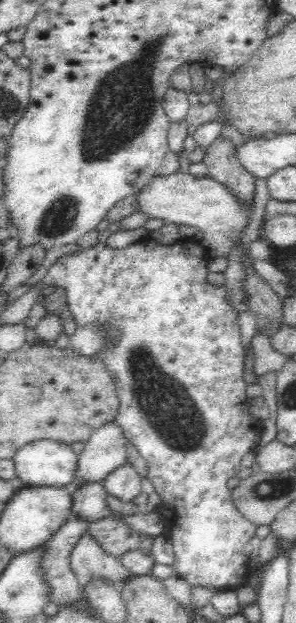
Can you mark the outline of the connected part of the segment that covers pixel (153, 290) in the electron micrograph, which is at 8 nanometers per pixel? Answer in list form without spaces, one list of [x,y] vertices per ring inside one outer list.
[[[202,241],[175,242],[174,244],[163,245],[156,242],[139,242],[131,244],[127,248],[111,249],[109,246],[95,244],[88,250],[76,251],[73,254],[67,253],[56,260],[49,268],[40,282],[40,289],[47,286],[63,288],[66,292],[67,304],[76,326],[87,326],[93,322],[100,322],[110,326],[110,330],[118,330],[120,335],[118,341],[110,347],[99,349],[94,355],[102,362],[105,370],[115,381],[117,396],[119,397],[119,410],[117,411],[116,422],[123,429],[123,434],[131,443],[141,458],[147,463],[149,469],[148,479],[154,488],[154,492],[161,497],[161,506],[155,511],[165,516],[165,524],[169,530],[169,538],[174,546],[174,563],[172,567],[176,575],[187,581],[192,586],[203,586],[208,589],[221,590],[225,588],[238,588],[247,583],[253,563],[247,554],[246,547],[251,538],[256,536],[256,527],[247,518],[244,518],[235,507],[231,489],[228,487],[229,480],[237,477],[242,470],[244,457],[252,451],[252,444],[259,430],[252,427],[257,424],[257,419],[250,413],[248,406],[249,397],[246,393],[247,383],[243,381],[243,364],[245,364],[245,349],[241,343],[239,332],[239,311],[229,305],[227,297],[231,295],[225,285],[218,286],[207,282],[207,263],[211,257],[204,248]]]

